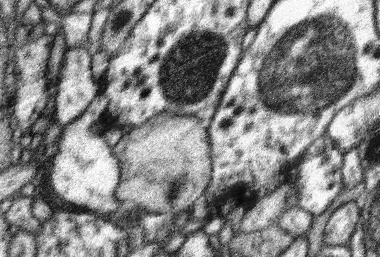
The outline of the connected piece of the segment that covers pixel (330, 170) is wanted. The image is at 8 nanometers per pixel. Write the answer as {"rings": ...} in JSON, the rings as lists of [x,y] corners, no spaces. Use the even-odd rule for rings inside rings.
{"rings":[[[328,135],[318,138],[318,141],[310,145],[305,156],[302,157],[302,161],[296,165],[298,168],[296,175],[290,179],[298,189],[297,207],[317,216],[322,215],[334,203],[334,199],[341,193],[344,184],[341,173],[344,155],[345,151],[340,149]]]}

